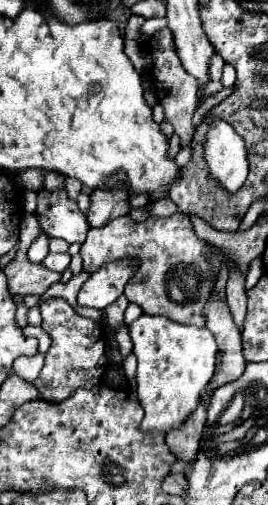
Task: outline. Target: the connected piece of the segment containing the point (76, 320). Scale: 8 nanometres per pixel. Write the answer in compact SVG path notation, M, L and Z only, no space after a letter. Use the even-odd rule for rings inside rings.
M61 298L42 300L39 302L43 323L41 327L51 337L51 347L45 355L45 365L39 377L31 383L39 395L49 403L59 403L67 399L73 389L91 389L97 385L105 371L107 371L107 357L105 357L104 327L89 318L82 317Z

